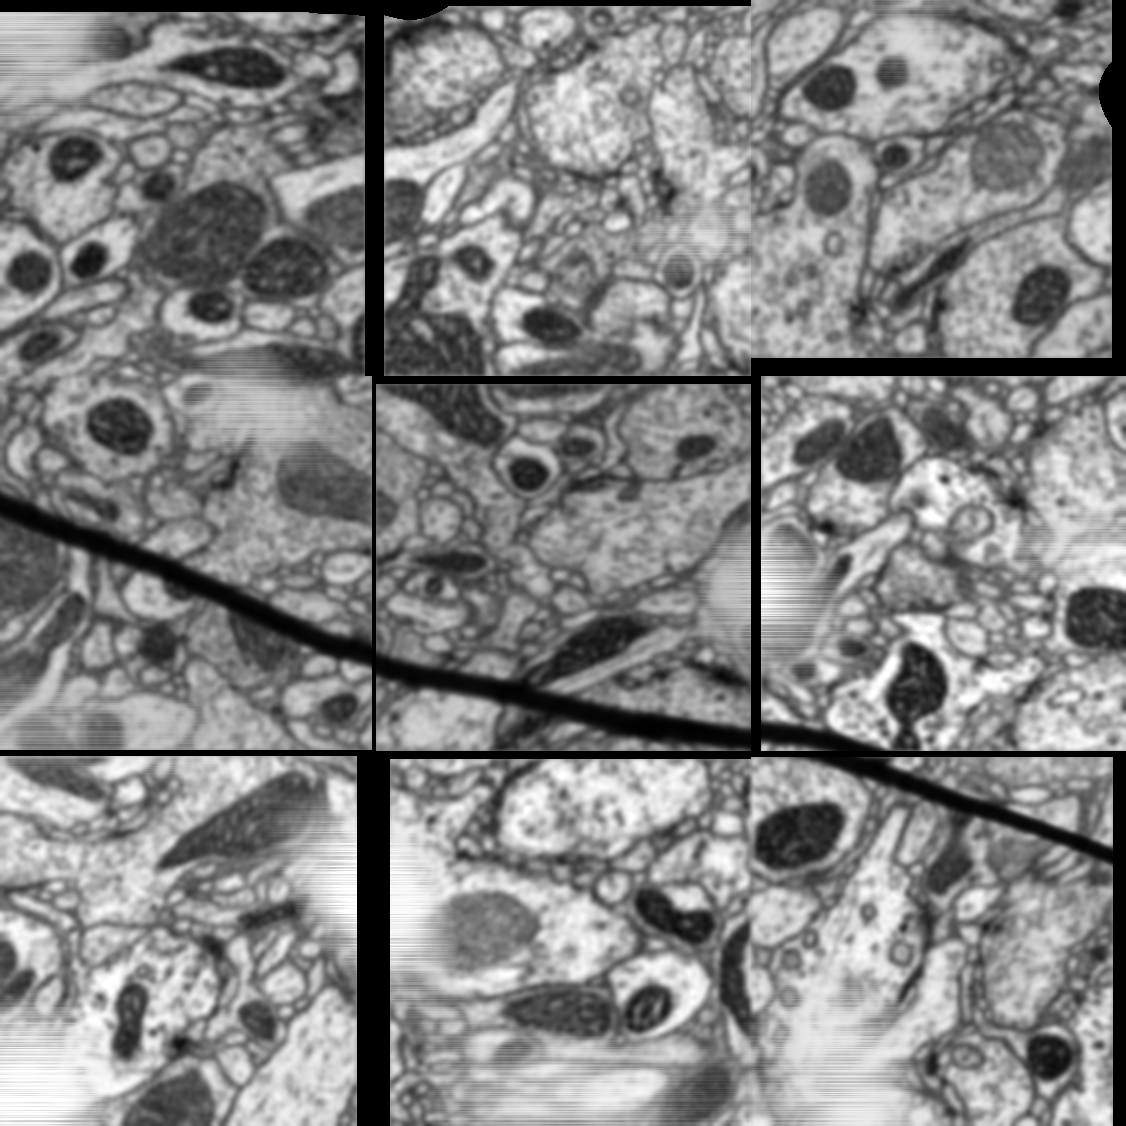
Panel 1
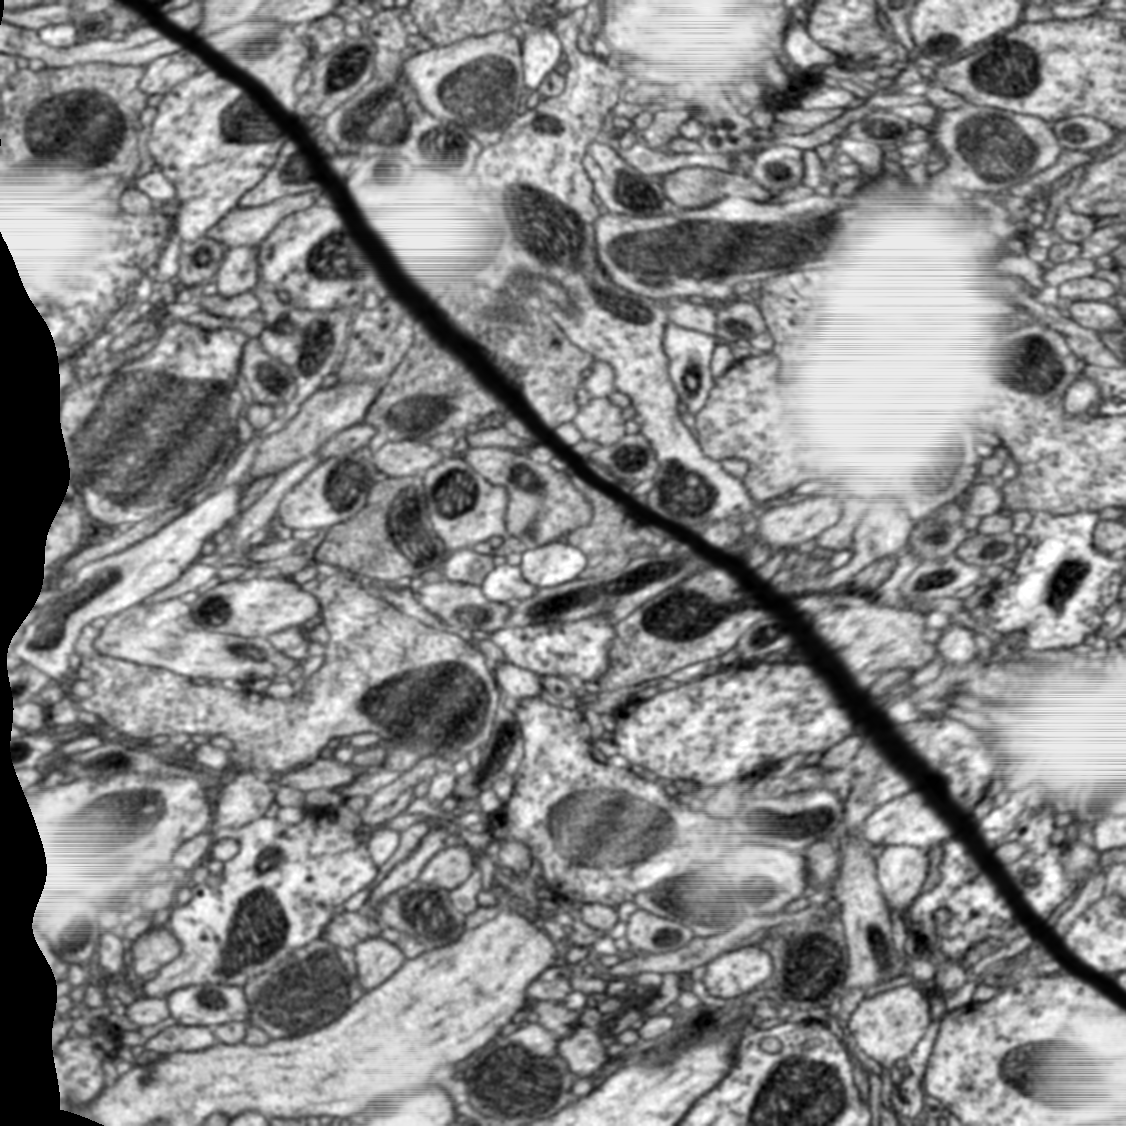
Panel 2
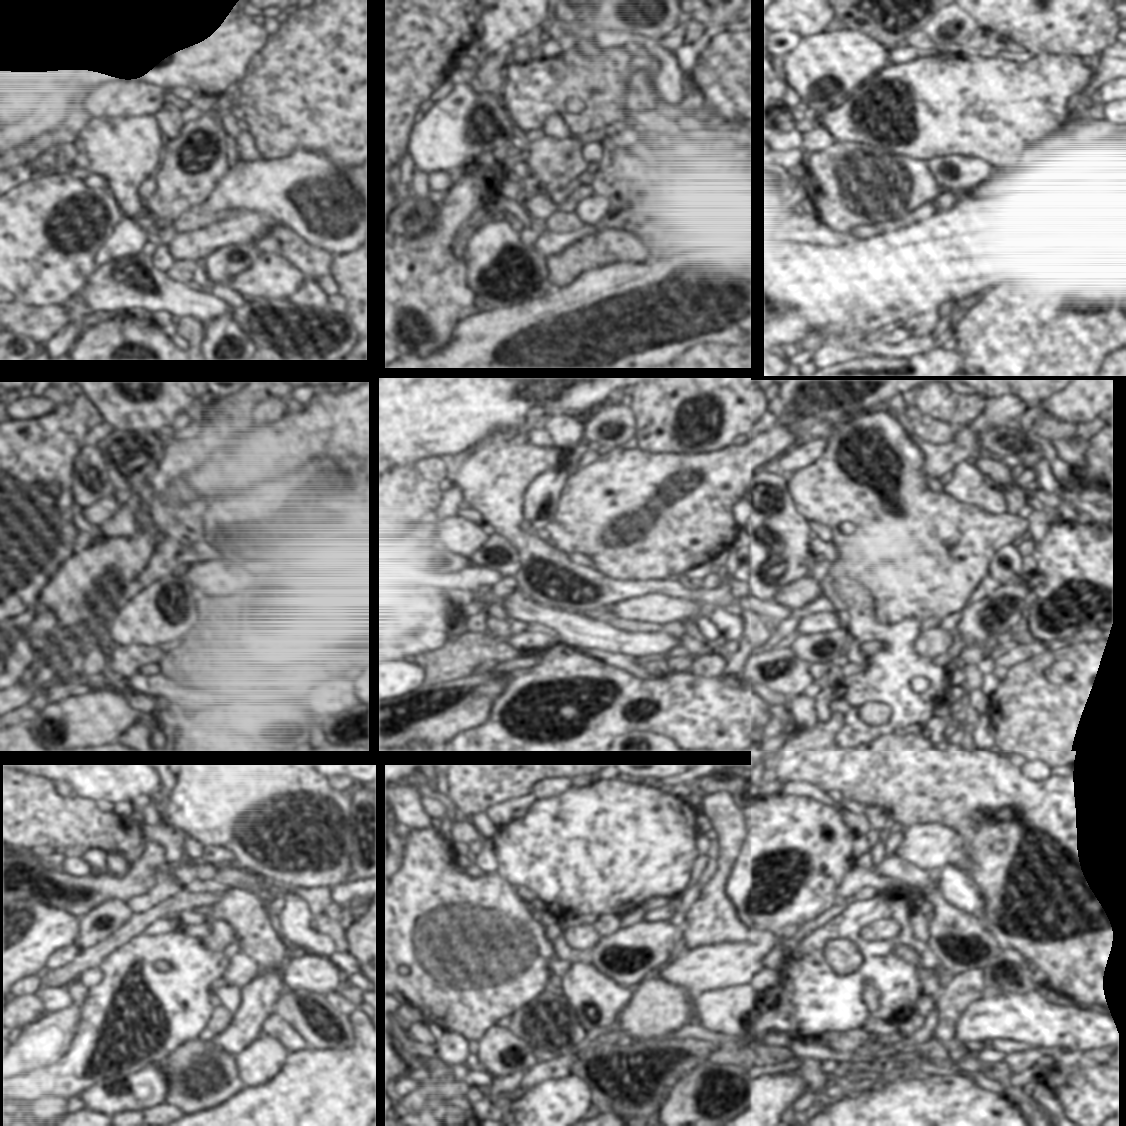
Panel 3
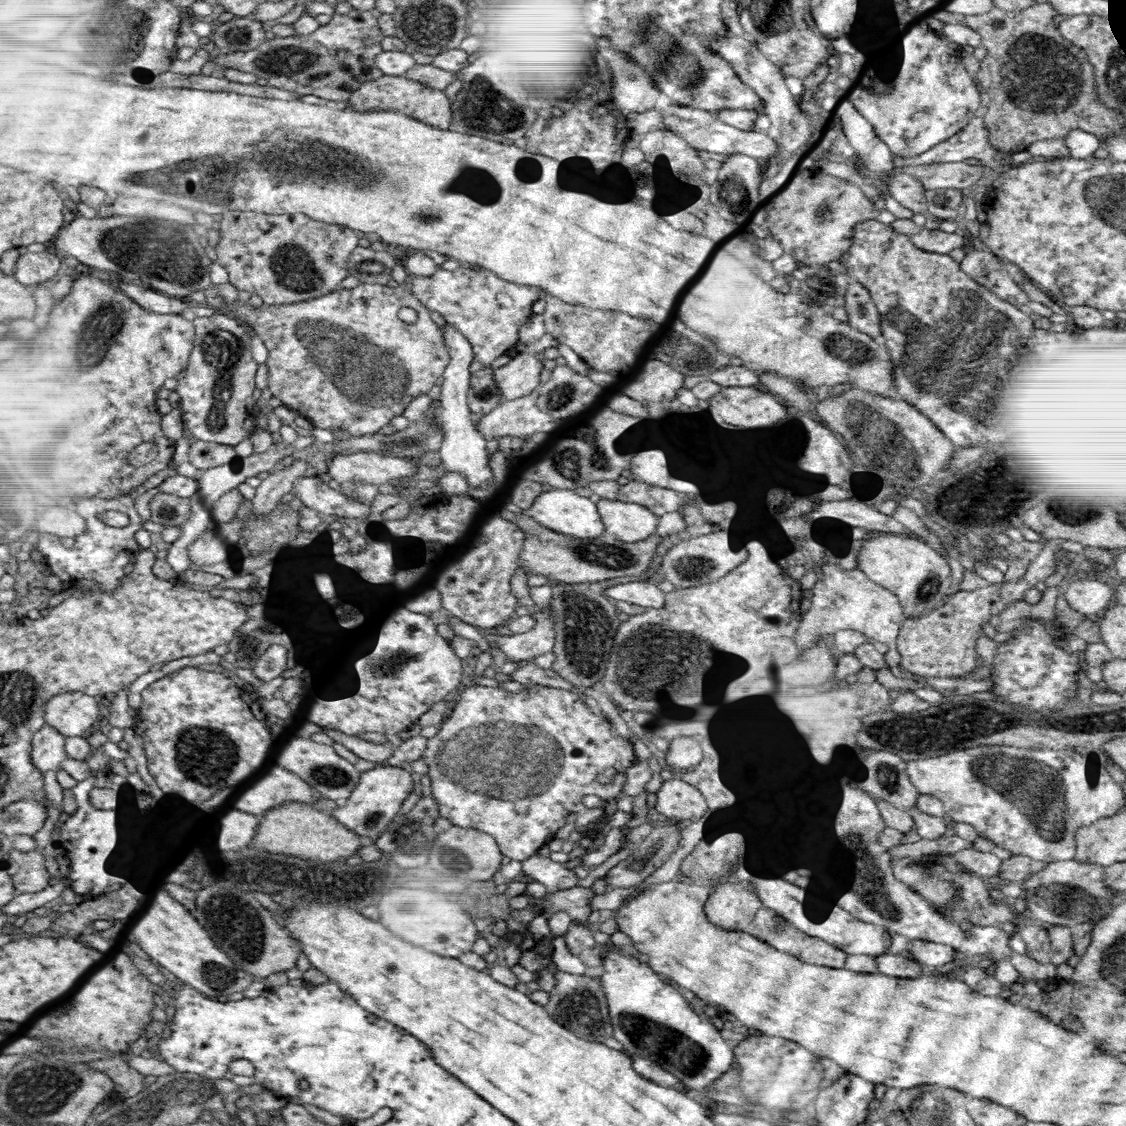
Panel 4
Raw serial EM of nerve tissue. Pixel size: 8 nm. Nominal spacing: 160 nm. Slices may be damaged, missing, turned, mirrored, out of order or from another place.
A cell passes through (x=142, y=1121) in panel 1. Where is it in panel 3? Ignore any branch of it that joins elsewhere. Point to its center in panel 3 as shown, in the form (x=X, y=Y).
(x=201, y=1075)

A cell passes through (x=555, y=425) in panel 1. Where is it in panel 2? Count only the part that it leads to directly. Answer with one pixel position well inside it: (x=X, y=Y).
(x=699, y=318)

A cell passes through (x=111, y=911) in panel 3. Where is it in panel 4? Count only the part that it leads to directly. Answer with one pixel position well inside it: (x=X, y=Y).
(x=882, y=776)

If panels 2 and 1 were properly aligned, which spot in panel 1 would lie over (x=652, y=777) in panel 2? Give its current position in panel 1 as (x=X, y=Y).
(x=532, y=863)

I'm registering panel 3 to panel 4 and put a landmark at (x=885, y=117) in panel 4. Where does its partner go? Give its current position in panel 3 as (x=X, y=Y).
(x=64, y=262)

